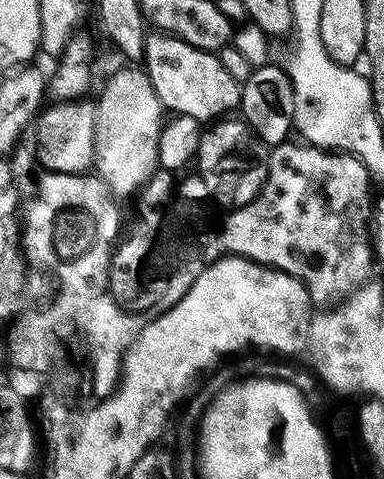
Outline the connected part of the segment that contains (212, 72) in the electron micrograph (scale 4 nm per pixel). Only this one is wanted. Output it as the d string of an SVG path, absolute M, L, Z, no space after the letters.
M153 30L145 34L142 67L148 72L154 93L158 93L160 102L169 112L194 117L200 124L208 125L239 108L242 84L222 69L219 54L194 49L194 45L186 45L186 41L165 31Z

